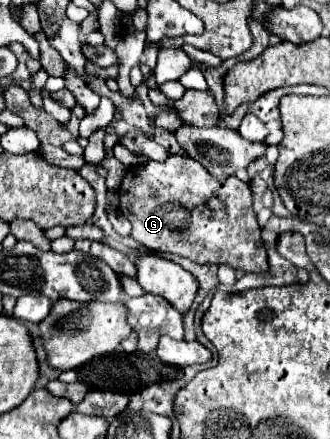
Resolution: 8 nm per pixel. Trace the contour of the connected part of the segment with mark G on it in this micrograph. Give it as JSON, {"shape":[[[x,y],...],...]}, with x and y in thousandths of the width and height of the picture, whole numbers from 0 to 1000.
{"shape":[[[515,353],[497,371],[448,367],[382,390],[364,421],[364,481],[400,508],[400,540],[436,563],[527,581],[600,576],[588,572],[594,563],[618,576],[618,599],[697,604],[703,613],[758,622],[812,617],[758,426],[709,403],[709,467],[661,485],[618,472],[618,458],[648,440],[655,421],[630,385],[582,358]]]}

